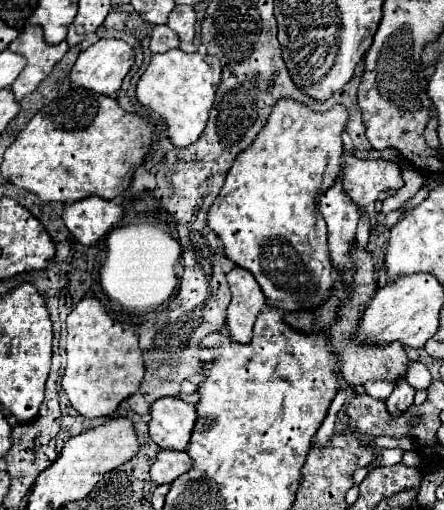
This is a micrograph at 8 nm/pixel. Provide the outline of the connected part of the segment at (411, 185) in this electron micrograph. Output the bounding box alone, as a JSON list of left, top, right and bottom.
[385,169,423,211]

